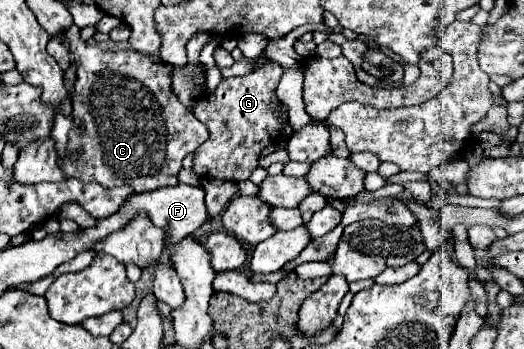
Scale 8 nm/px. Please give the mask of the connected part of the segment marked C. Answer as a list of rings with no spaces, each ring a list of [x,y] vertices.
[[[72,24],[64,30],[60,40],[68,42],[70,52],[74,54],[76,68],[78,68],[78,80],[74,84],[74,118],[82,122],[84,134],[76,136],[72,132],[68,150],[78,150],[80,156],[76,162],[64,160],[60,162],[60,168],[66,176],[78,178],[82,182],[98,182],[104,188],[116,188],[116,186],[130,186],[134,192],[150,192],[164,186],[176,186],[178,184],[178,172],[182,170],[182,160],[188,152],[194,152],[206,138],[208,130],[206,126],[188,112],[186,106],[182,106],[176,96],[170,90],[170,70],[172,66],[156,62],[140,52],[128,50],[128,52],[104,52],[98,46],[86,46],[86,42],[80,38],[80,28]]]

